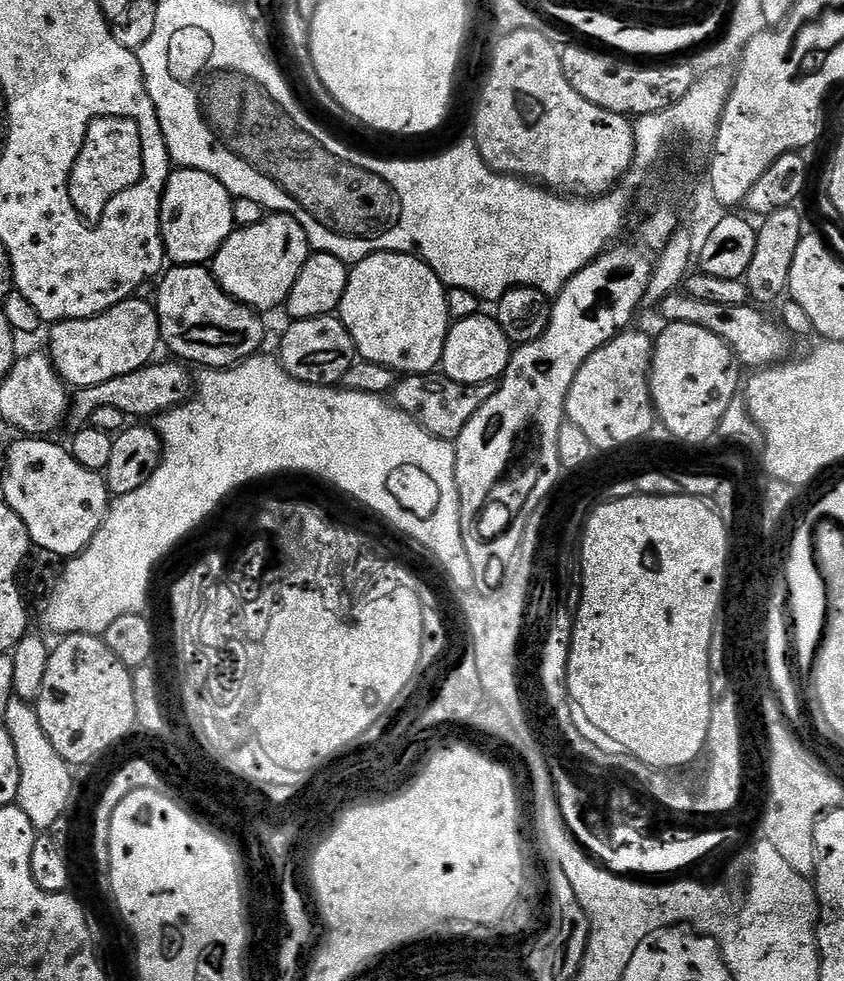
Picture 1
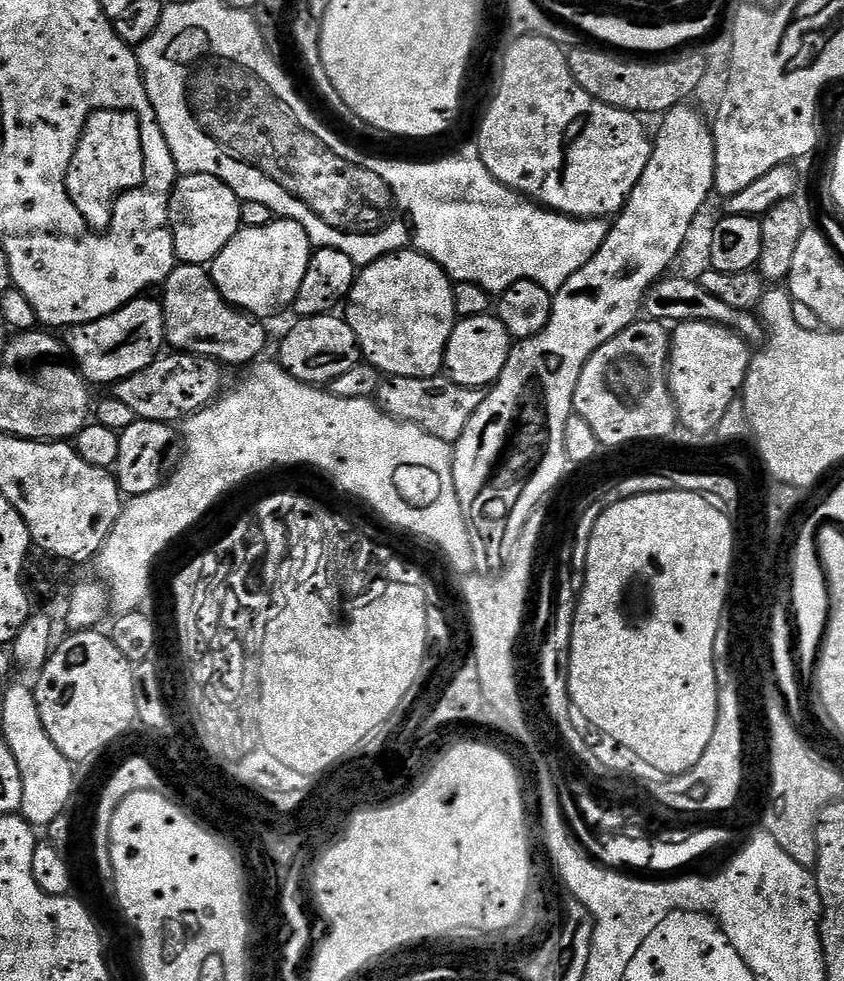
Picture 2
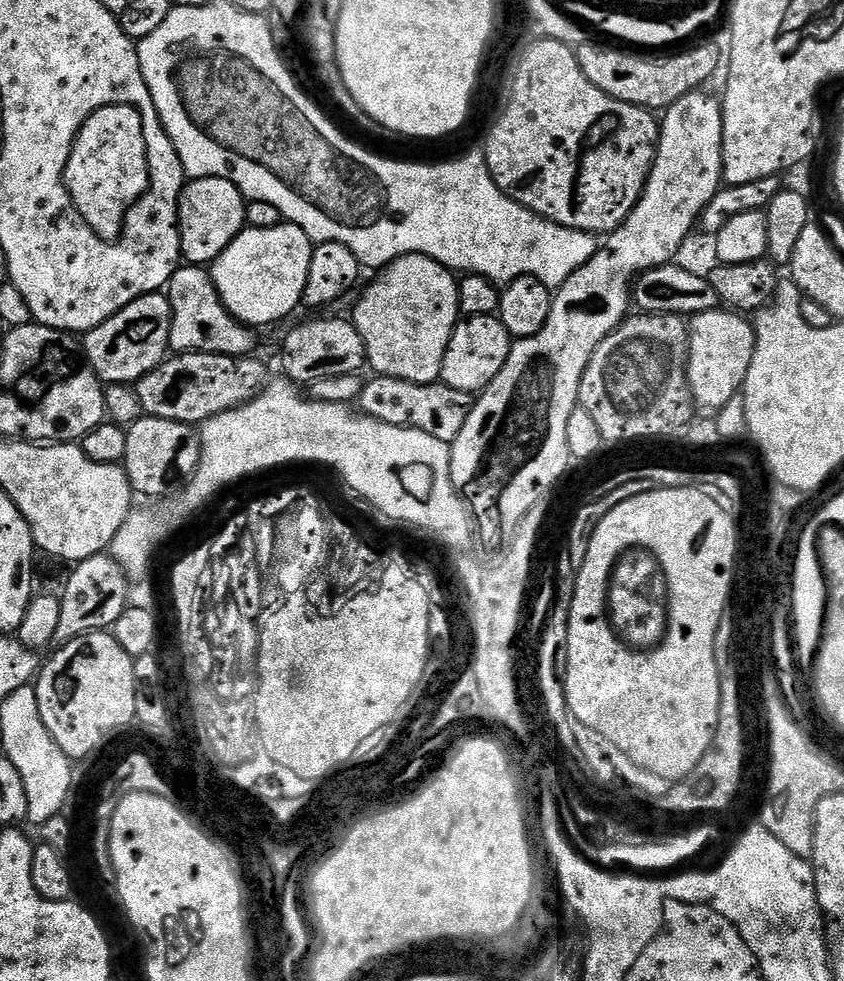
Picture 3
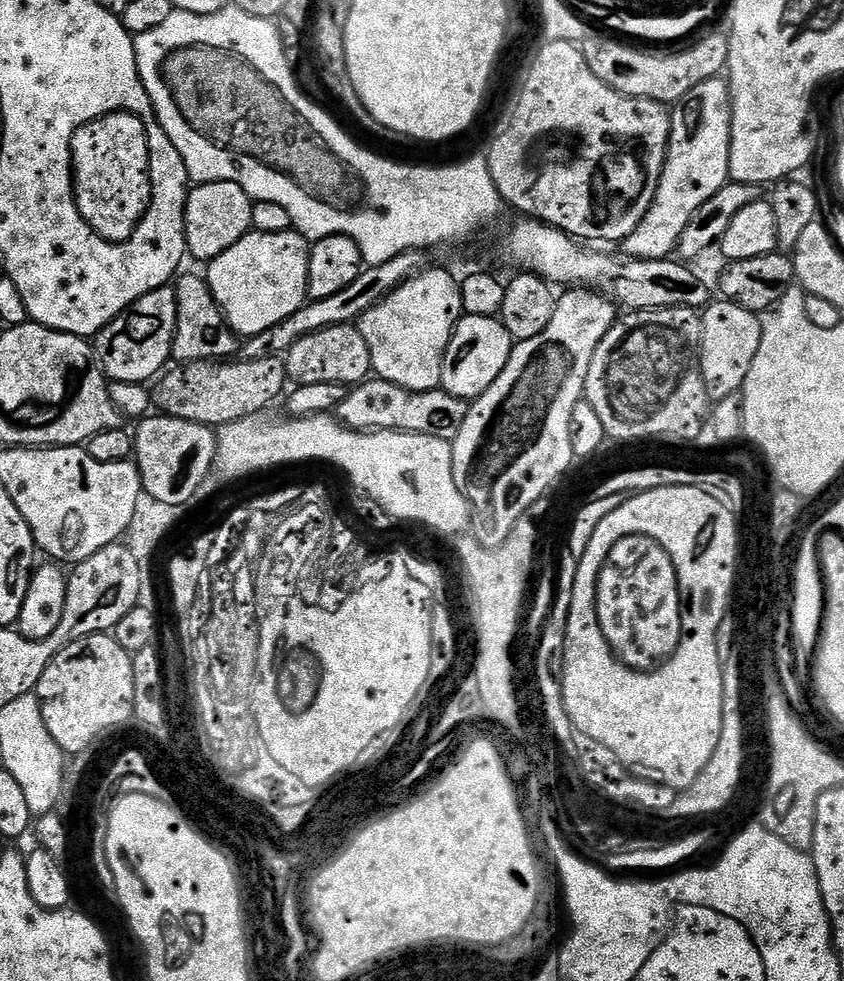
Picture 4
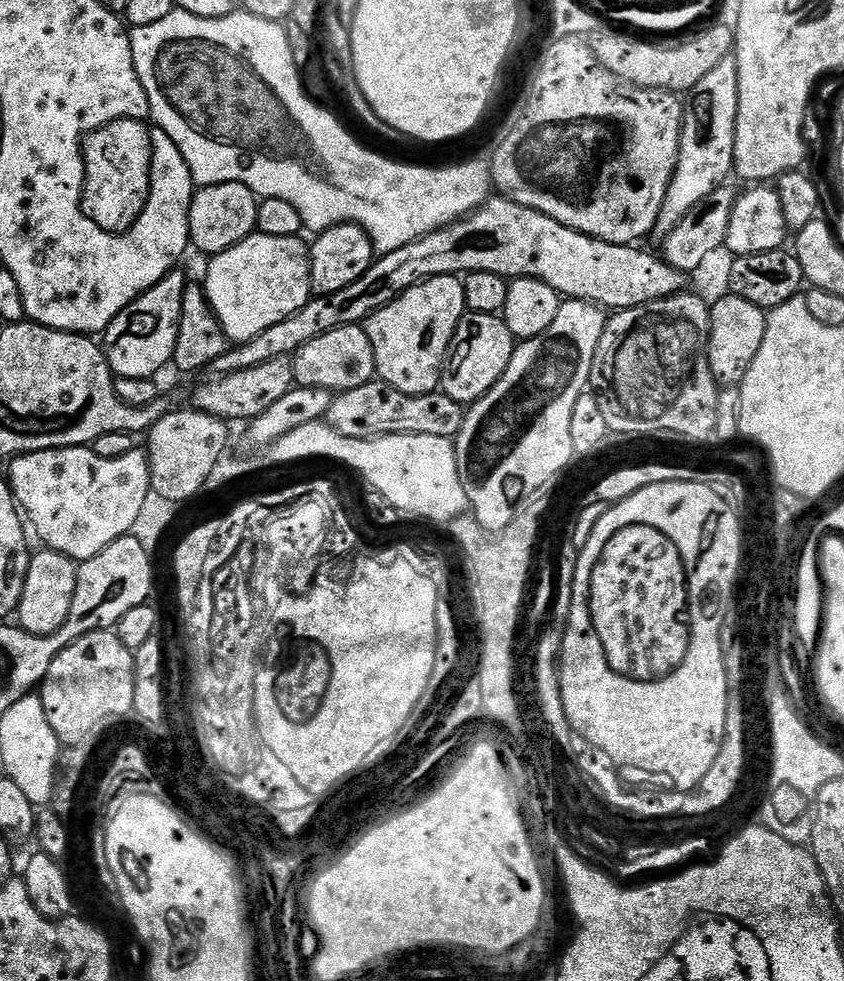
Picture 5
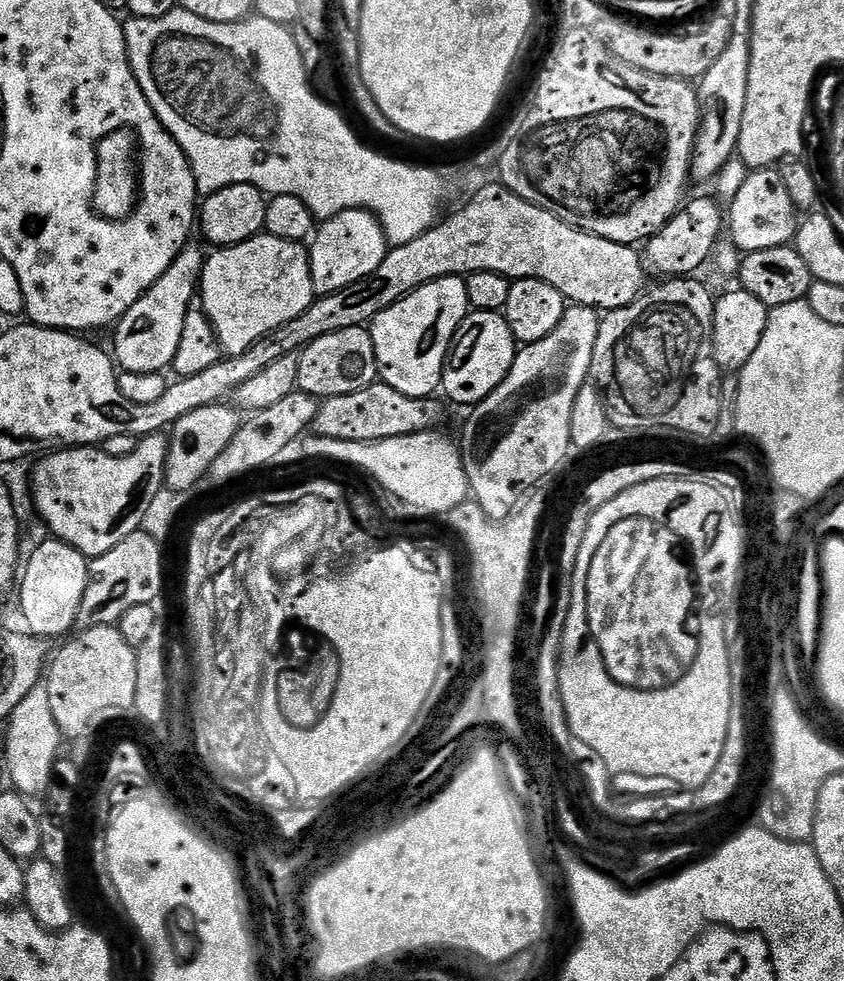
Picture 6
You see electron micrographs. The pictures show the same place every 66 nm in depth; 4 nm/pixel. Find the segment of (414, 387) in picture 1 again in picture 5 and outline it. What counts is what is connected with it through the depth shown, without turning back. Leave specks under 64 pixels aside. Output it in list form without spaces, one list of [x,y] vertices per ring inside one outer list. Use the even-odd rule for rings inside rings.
[[[374,378],[358,390],[346,390],[333,395],[326,422],[338,434],[346,438],[372,440],[375,436],[413,436],[434,434],[438,438],[452,440],[462,430],[465,405],[454,402],[439,390],[407,396],[402,390],[394,390],[385,380]]]

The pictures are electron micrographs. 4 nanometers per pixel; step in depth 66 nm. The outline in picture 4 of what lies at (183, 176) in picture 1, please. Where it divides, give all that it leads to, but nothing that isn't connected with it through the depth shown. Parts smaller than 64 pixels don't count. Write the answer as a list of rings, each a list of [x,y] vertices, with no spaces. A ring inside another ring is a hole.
[[[210,182],[195,185],[188,193],[184,233],[188,243],[187,255],[196,260],[211,262],[234,242],[238,242],[252,228],[253,199],[234,182]]]

